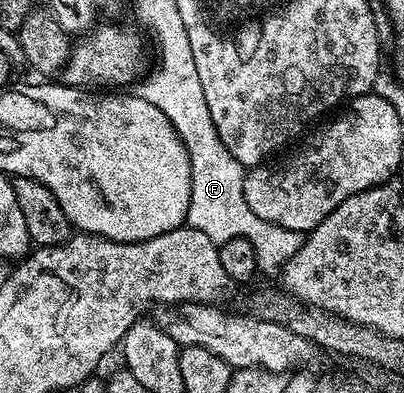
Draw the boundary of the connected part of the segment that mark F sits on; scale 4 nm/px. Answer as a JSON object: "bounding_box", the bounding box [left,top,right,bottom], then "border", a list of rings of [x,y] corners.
{"bounding_box":[186,130,305,273],"border":[[[204,130],[194,132],[206,162],[193,162],[190,165],[190,198],[186,213],[187,225],[204,232],[212,242],[219,246],[230,238],[246,238],[256,252],[257,266],[261,273],[279,271],[286,261],[298,251],[305,242],[301,231],[285,229],[270,221],[260,220],[244,198],[242,186],[245,167],[239,164],[220,138],[206,140]]]}

